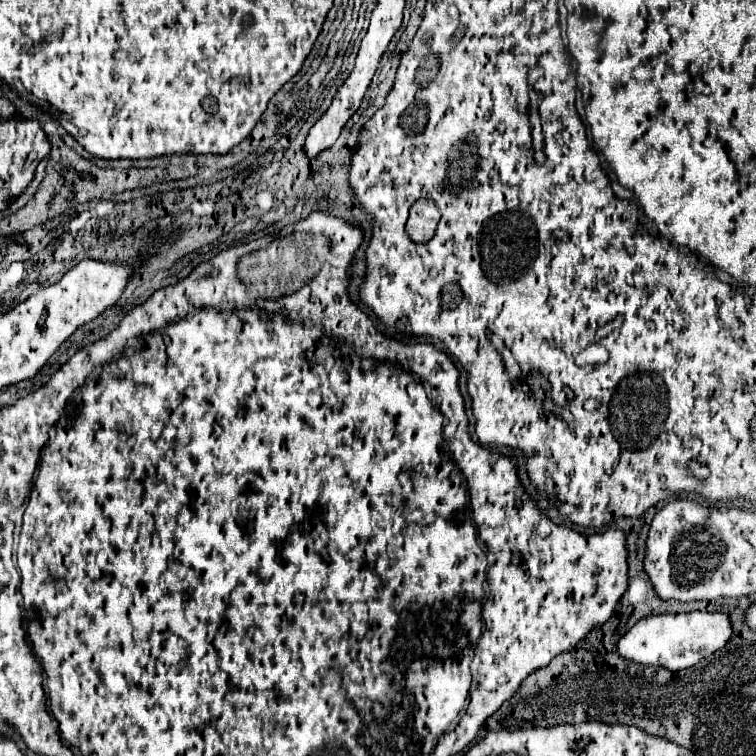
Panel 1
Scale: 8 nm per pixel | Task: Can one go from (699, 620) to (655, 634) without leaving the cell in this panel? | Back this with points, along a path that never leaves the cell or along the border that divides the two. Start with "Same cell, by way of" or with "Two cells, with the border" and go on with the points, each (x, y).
Same cell, by way of (668, 635)

